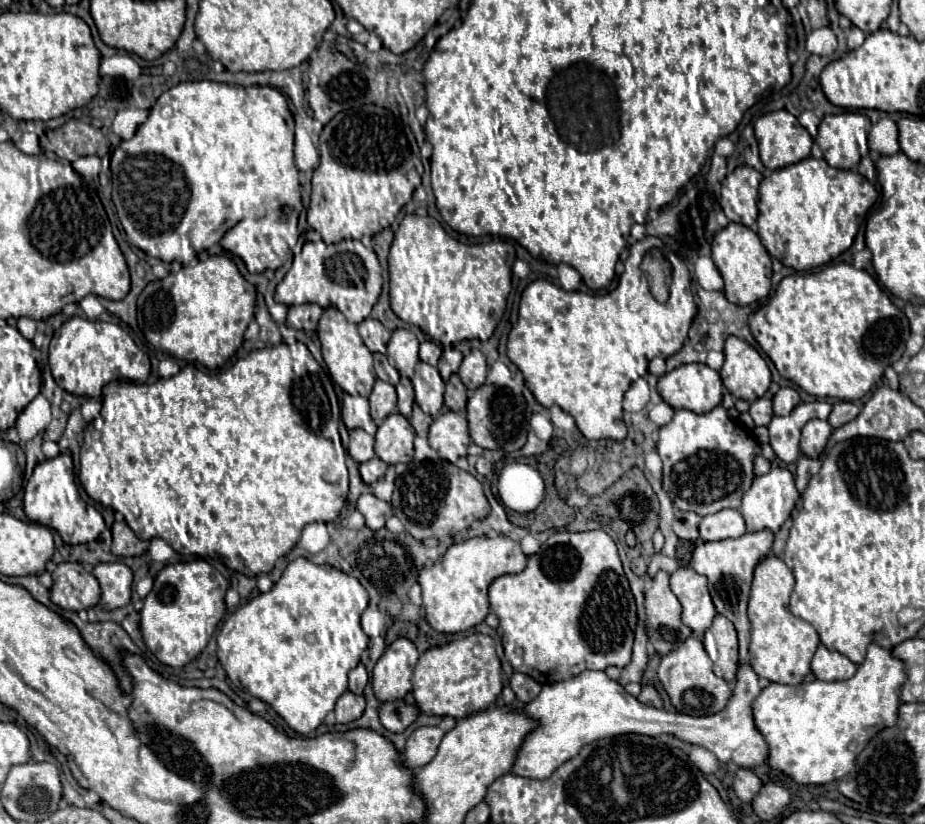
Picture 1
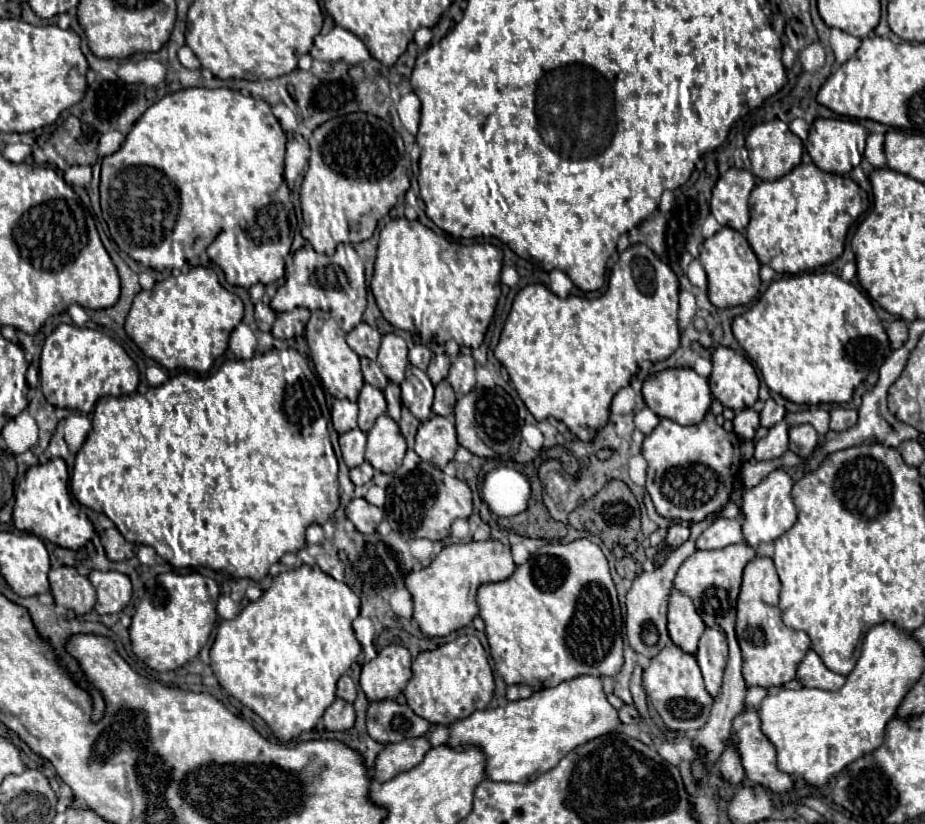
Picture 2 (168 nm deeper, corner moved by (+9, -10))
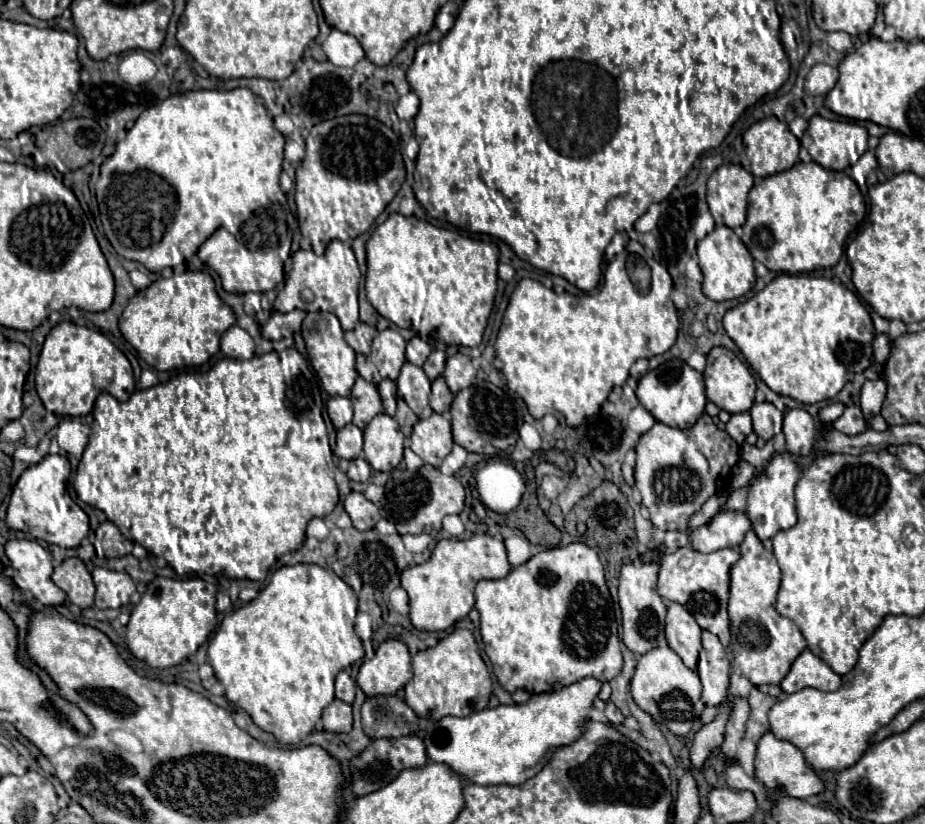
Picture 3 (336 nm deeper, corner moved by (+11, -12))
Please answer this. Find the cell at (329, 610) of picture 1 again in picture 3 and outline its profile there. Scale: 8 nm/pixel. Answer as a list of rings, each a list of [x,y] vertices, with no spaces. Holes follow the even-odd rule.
[[[294,565],[294,567],[280,567],[274,575],[272,581],[258,593],[258,597],[238,609],[234,609],[232,615],[226,615],[224,621],[220,623],[218,631],[214,633],[210,645],[208,645],[208,663],[214,667],[214,675],[218,677],[218,681],[224,685],[226,689],[226,697],[236,703],[238,707],[242,707],[252,721],[266,733],[272,733],[282,745],[296,745],[300,743],[316,725],[316,721],[322,715],[322,709],[328,707],[334,701],[334,679],[338,675],[338,671],[342,671],[344,667],[350,667],[352,663],[360,661],[364,657],[364,647],[360,637],[354,631],[354,619],[356,619],[356,607],[358,607],[358,599],[356,593],[352,591],[352,587],[348,587],[338,575],[334,575],[328,569],[322,569],[318,565]]]

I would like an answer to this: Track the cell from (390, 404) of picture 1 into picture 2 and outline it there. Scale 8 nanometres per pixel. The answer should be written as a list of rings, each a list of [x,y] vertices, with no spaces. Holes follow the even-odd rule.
[[[364,383],[360,397],[358,397],[358,407],[360,407],[360,415],[358,415],[358,427],[368,433],[374,425],[374,421],[386,413],[386,399],[384,393],[378,387],[372,387],[368,383]]]

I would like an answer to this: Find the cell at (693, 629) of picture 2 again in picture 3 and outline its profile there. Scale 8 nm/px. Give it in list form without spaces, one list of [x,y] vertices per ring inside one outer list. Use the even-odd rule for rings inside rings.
[[[678,603],[668,605],[668,617],[666,617],[666,641],[672,651],[680,655],[684,665],[692,671],[696,671],[698,653],[702,649],[700,645],[700,633],[702,629],[694,621],[694,617]]]

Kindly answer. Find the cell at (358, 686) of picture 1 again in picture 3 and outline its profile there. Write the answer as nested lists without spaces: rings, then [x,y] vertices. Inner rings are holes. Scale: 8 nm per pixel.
[[[340,671],[336,677],[336,699],[352,703],[356,695],[356,682],[346,671]]]

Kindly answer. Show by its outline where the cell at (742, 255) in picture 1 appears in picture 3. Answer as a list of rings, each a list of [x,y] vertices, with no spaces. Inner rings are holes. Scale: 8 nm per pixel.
[[[716,227],[712,233],[708,233],[702,241],[698,241],[698,261],[704,275],[702,281],[702,293],[714,301],[728,301],[738,299],[746,295],[754,283],[754,259],[744,247],[742,239],[730,229],[730,227]]]

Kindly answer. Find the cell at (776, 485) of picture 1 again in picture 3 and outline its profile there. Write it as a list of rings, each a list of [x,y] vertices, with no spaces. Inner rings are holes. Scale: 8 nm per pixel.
[[[774,453],[766,467],[754,475],[754,481],[748,489],[746,515],[752,521],[752,529],[758,539],[772,539],[778,531],[790,529],[796,525],[796,507],[794,507],[794,487],[800,479],[800,467],[790,453]]]

